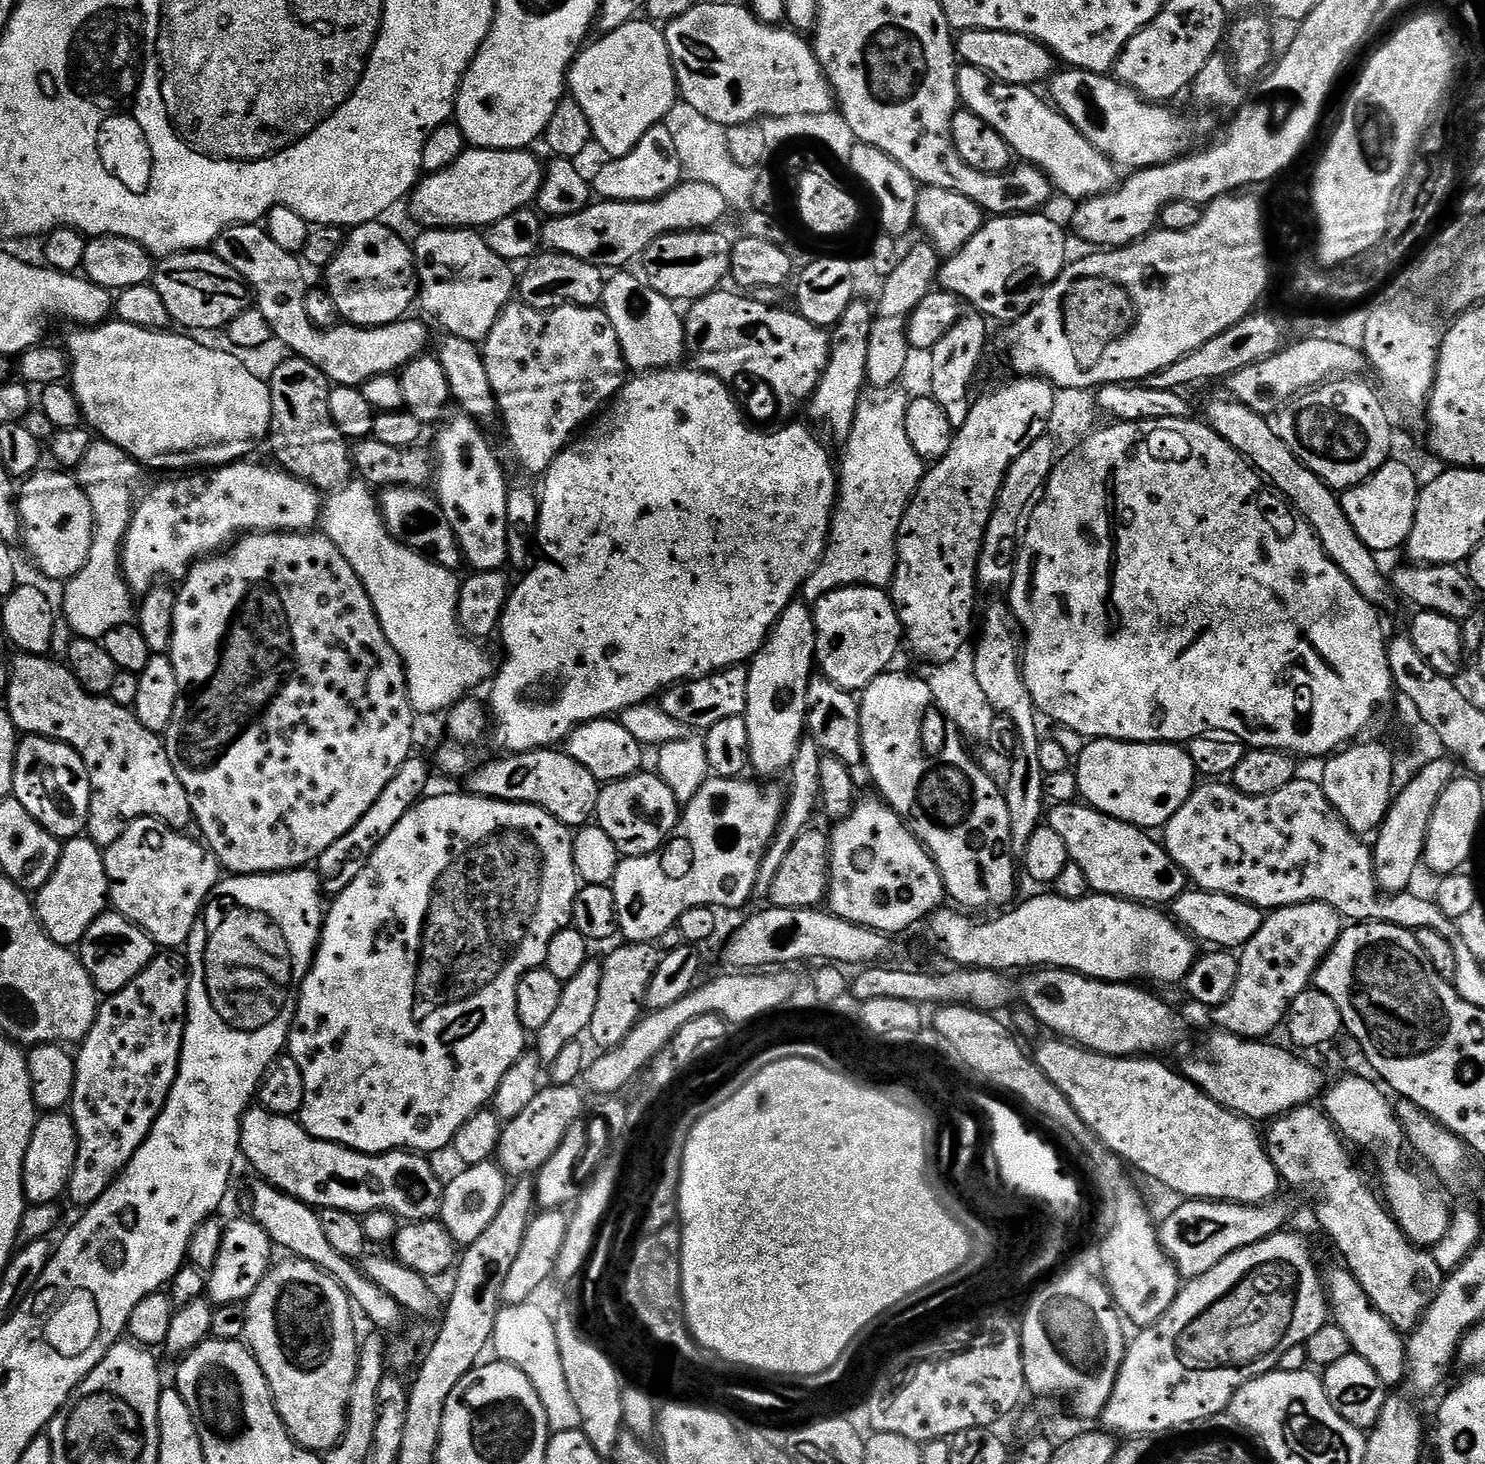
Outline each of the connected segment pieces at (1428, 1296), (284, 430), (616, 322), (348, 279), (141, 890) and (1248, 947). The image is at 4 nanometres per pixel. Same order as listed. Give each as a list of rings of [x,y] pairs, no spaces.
[[[1305,1106],[1271,1121],[1272,1128],[1266,1132],[1266,1147],[1272,1165],[1280,1173],[1285,1185],[1293,1184],[1300,1192],[1305,1192],[1310,1199],[1316,1200],[1316,1220],[1324,1227],[1324,1232],[1336,1243],[1338,1251],[1344,1255],[1343,1263],[1349,1272],[1356,1275],[1356,1280],[1366,1290],[1370,1302],[1401,1333],[1411,1333],[1420,1323],[1428,1307],[1436,1301],[1441,1286],[1446,1279],[1446,1272],[1431,1256],[1431,1251],[1417,1246],[1404,1235],[1404,1231],[1396,1224],[1391,1211],[1382,1203],[1381,1197],[1368,1189],[1366,1181],[1360,1177],[1358,1169],[1352,1165],[1348,1157],[1345,1141],[1319,1107]]]
[[[299,358],[287,359],[282,361],[273,370],[272,377],[267,377],[266,380],[272,399],[270,441],[272,440],[272,452],[276,455],[275,463],[283,468],[289,477],[297,476],[298,479],[305,480],[300,481],[305,485],[328,494],[335,489],[344,487],[353,475],[354,465],[350,444],[334,426],[334,422],[330,418],[330,406],[328,405],[330,381],[328,377],[322,374],[322,370],[318,370],[318,366],[314,366],[310,362]]]
[[[616,270],[605,279],[602,307],[610,318],[610,326],[614,326],[614,334],[618,334],[620,349],[624,355],[625,365],[633,368],[633,373],[659,372],[661,368],[675,368],[685,359],[684,318],[673,312],[670,300],[658,290],[651,288],[639,275],[631,276],[628,270]]]
[[[377,222],[360,224],[347,233],[339,254],[328,264],[326,275],[326,287],[330,298],[334,298],[334,306],[338,306],[341,321],[358,328],[380,328],[384,324],[395,324],[405,319],[409,315],[408,307],[414,304],[418,296],[413,245]]]
[[[144,816],[125,827],[123,834],[109,848],[103,849],[108,875],[110,904],[121,916],[143,930],[161,949],[180,950],[187,945],[202,909],[213,888],[222,879],[220,861],[199,839],[191,840],[183,831],[170,828],[161,820]]]
[[[1306,902],[1295,904],[1285,908],[1277,908],[1269,911],[1264,917],[1262,926],[1250,942],[1239,949],[1238,959],[1240,973],[1238,982],[1230,994],[1230,998],[1219,1008],[1215,1009],[1215,1027],[1229,1032],[1235,1036],[1241,1036],[1244,1040],[1264,1040],[1276,1027],[1285,1023],[1288,1006],[1298,994],[1307,992],[1313,983],[1316,969],[1319,968],[1328,951],[1338,942],[1342,931],[1342,918],[1334,906],[1326,906],[1322,902]]]

